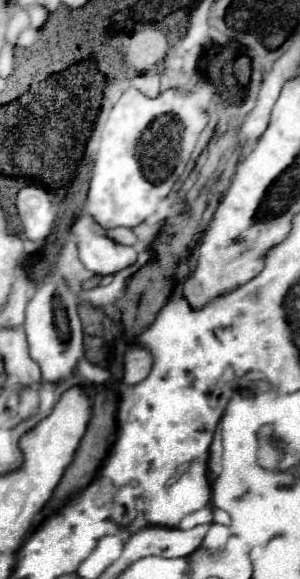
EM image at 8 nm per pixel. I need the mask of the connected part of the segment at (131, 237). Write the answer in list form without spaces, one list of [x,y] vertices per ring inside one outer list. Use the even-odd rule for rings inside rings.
[[[112,228],[108,232],[108,236],[120,244],[128,244],[128,246],[136,244],[136,234],[130,228]]]

